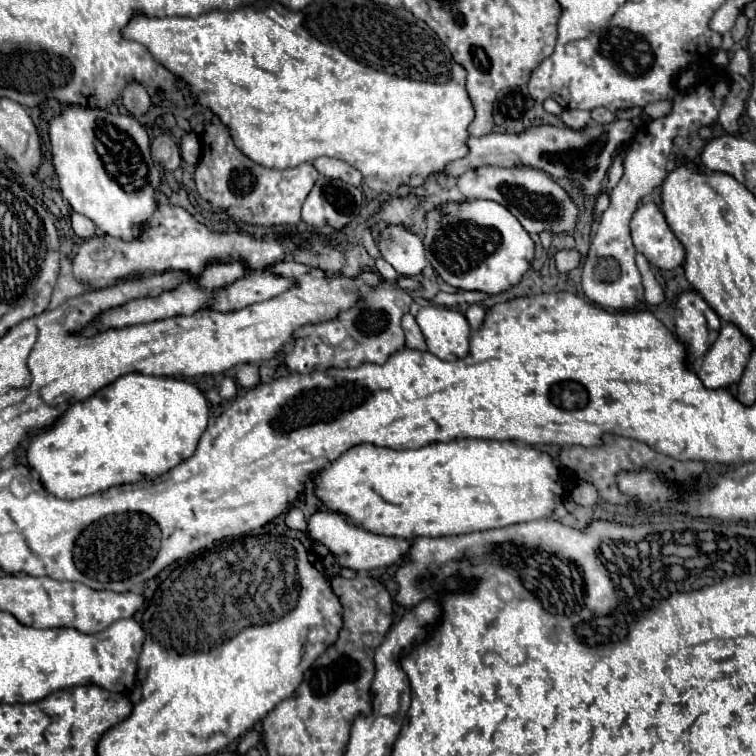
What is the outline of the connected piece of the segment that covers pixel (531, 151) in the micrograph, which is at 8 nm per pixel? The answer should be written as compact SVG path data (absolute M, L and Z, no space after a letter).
M618 119L606 125L590 125L582 131L574 131L570 127L552 127L542 125L528 129L520 135L508 133L488 133L486 137L468 137L468 155L446 165L442 173L448 177L458 177L468 169L478 169L482 165L492 167L516 167L516 165L530 165L536 169L544 169L554 179L568 179L576 181L586 195L598 195L602 191L602 181L606 171L612 165L612 153L618 143L632 139L636 127L630 119Z

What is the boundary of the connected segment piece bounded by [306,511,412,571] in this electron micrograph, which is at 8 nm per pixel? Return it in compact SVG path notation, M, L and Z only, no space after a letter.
M332 511L314 513L308 519L306 537L308 537L308 541L318 541L318 543L326 545L330 549L330 553L336 557L336 561L340 563L340 567L354 569L354 571L370 571L370 569L394 565L394 563L402 561L402 557L408 553L408 549L412 545L406 539L396 539L396 537L384 537L384 535L370 533L362 527L352 525L342 515L332 513Z

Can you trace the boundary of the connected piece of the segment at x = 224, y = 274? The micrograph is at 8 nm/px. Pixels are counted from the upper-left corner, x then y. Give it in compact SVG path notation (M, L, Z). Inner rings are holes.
M216 263L216 265L206 267L206 271L200 275L198 283L208 289L218 289L218 287L226 287L232 281L244 277L246 273L248 271L242 263Z

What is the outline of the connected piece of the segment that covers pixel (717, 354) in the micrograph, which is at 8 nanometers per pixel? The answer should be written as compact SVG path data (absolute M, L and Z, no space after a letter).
M726 323L714 345L702 357L702 365L696 367L696 375L706 389L728 389L740 381L750 351L752 345L740 329Z

